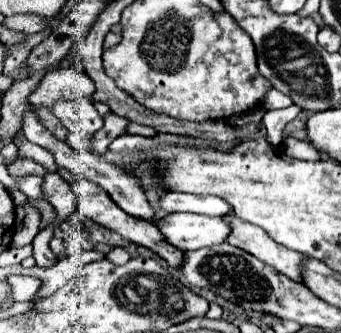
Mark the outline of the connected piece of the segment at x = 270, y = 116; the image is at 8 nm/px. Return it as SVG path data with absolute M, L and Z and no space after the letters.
M296 104L288 106L288 108L282 108L282 110L266 110L262 122L264 122L266 132L268 132L266 140L268 140L268 144L272 148L278 148L282 144L282 130L284 130L284 126L288 122L292 122L300 112L302 112L302 108L296 106Z

